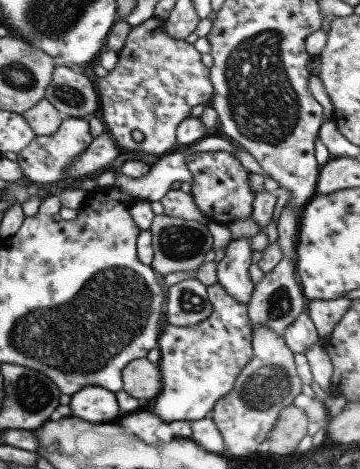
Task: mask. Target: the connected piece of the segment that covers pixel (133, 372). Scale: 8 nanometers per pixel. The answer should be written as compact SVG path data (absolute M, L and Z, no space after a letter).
M147 358L130 361L122 371L122 379L124 379L124 391L141 401L154 399L161 390L159 366Z

